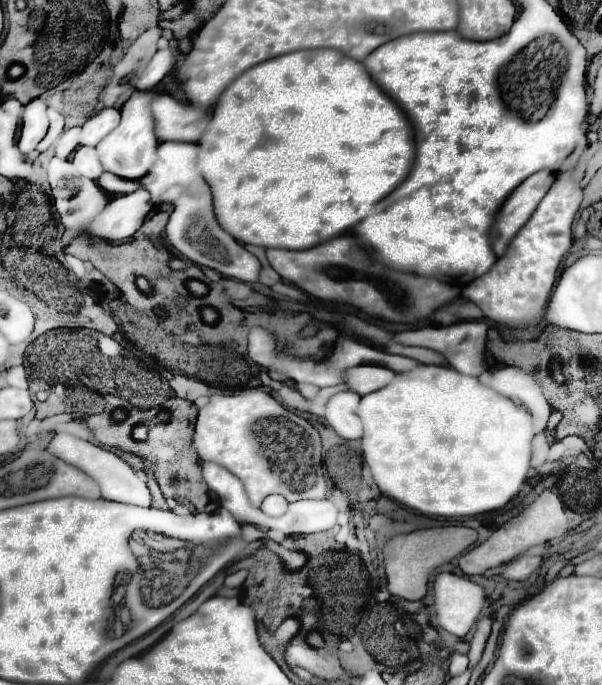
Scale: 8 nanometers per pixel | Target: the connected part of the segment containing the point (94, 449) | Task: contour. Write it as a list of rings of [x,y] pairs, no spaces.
[[[56,433],[54,439],[48,445],[48,451],[52,455],[56,455],[58,459],[78,467],[80,471],[90,475],[96,483],[100,483],[100,491],[102,491],[104,499],[120,501],[120,503],[130,503],[130,505],[138,505],[138,507],[150,507],[152,497],[150,497],[148,485],[134,473],[134,469],[124,459],[120,459],[112,451],[106,451],[106,449],[102,449],[102,447],[90,443],[90,441],[78,439],[74,435],[70,435],[70,433]]]

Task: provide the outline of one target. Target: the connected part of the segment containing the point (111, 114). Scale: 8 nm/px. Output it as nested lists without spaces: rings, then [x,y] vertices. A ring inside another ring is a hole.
[[[102,109],[96,115],[92,115],[84,125],[80,133],[80,145],[94,147],[102,137],[106,137],[116,125],[120,123],[120,111],[116,109]]]

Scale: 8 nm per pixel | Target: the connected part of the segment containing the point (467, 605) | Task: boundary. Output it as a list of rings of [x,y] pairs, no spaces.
[[[438,573],[434,579],[434,609],[438,625],[464,637],[486,607],[484,589],[466,577],[454,573]]]

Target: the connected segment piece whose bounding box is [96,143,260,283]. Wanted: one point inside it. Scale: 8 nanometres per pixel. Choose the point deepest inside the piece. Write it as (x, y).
(193, 231)

